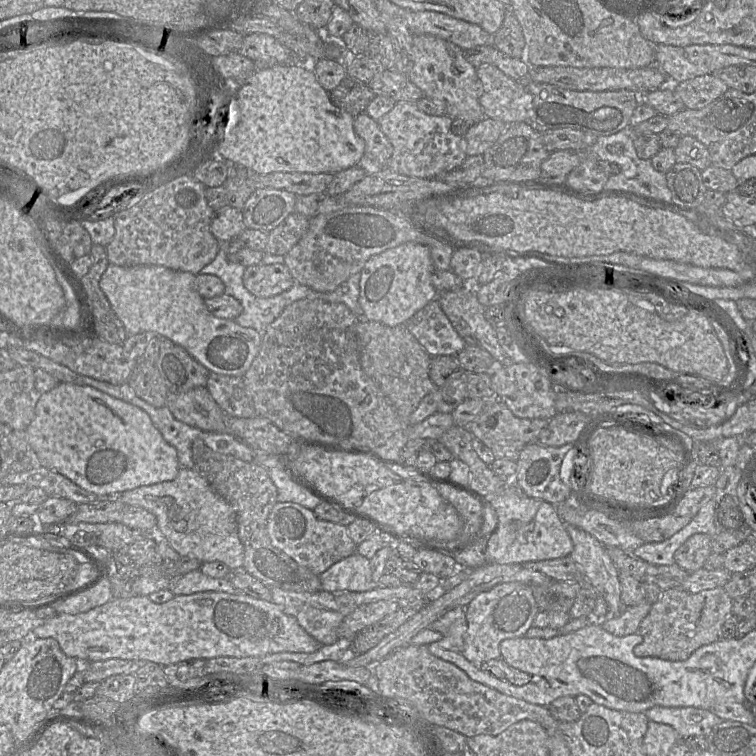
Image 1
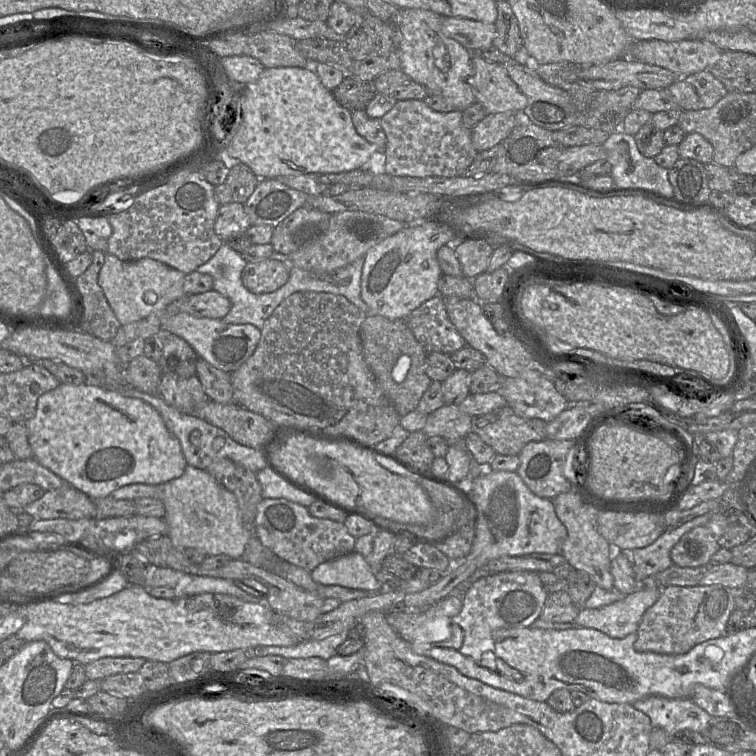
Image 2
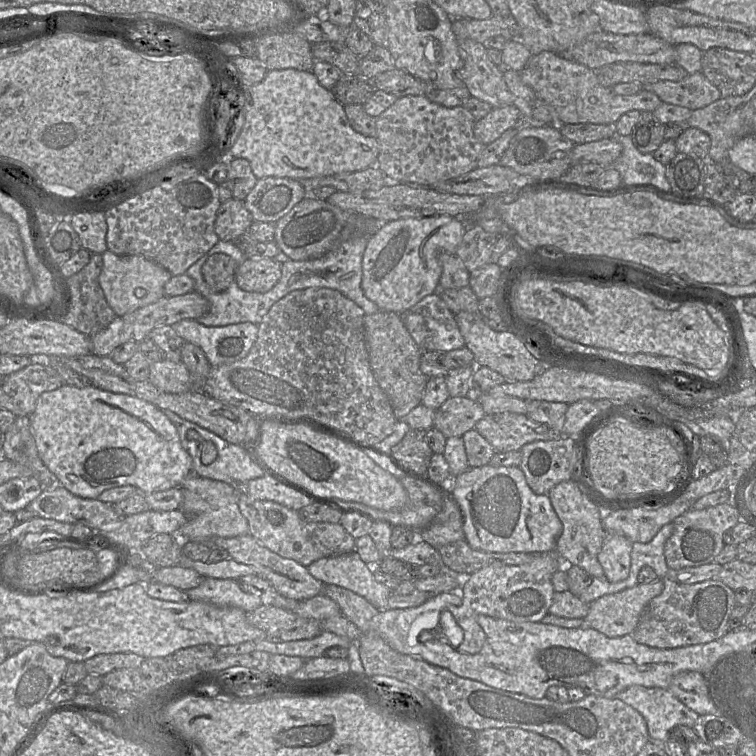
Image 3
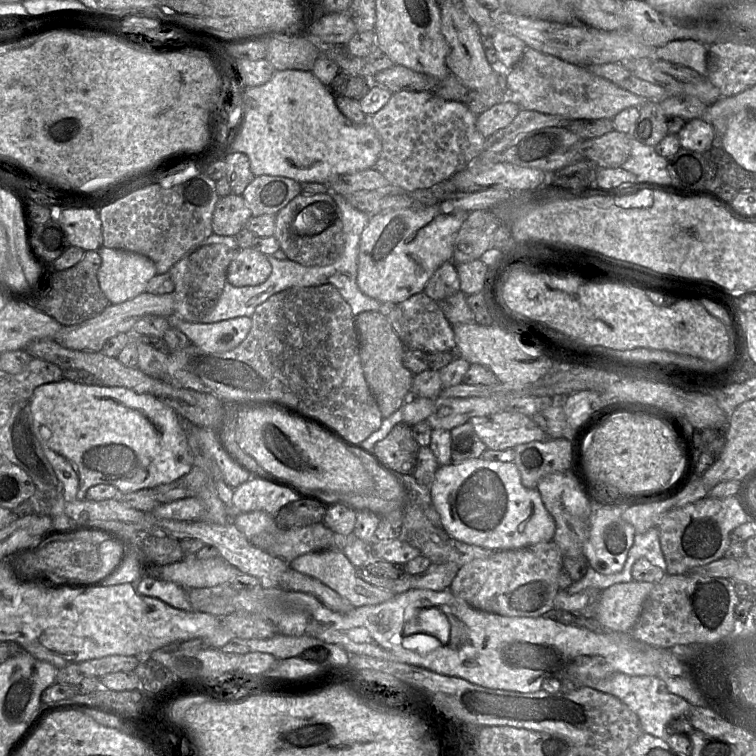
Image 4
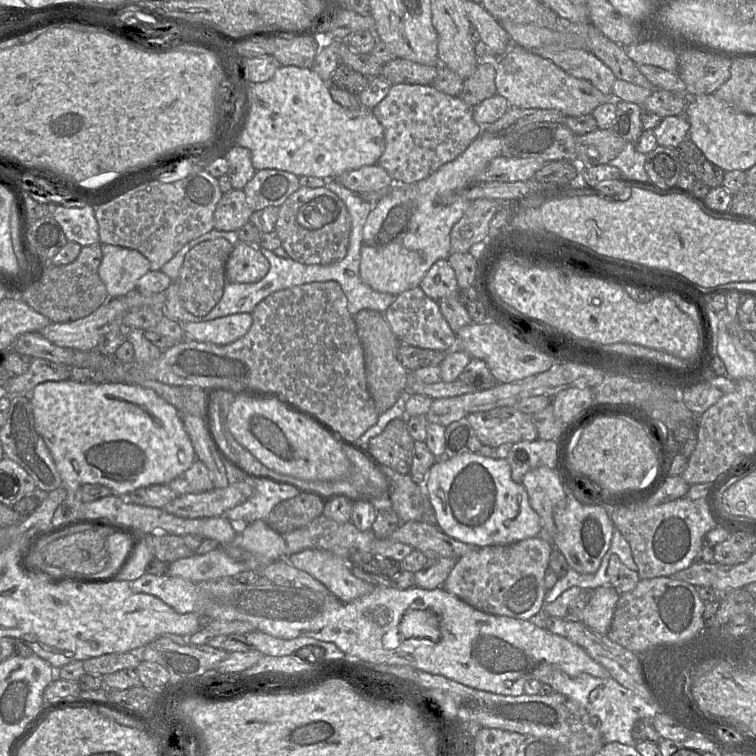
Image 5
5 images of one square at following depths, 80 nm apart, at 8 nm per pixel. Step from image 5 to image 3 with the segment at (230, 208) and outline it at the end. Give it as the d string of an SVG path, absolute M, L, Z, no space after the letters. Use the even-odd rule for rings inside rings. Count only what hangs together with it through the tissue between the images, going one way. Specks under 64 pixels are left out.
M232 198L221 203L214 229L220 240L232 241L247 231L253 221L245 202Z

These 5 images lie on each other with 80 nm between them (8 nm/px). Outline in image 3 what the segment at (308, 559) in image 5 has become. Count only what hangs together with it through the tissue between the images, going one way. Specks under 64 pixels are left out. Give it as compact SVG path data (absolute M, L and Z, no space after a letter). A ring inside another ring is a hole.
M355 550L336 556L320 558L312 562L307 569L310 575L323 584L332 584L346 588L365 598L379 611L417 607L430 599L434 594L437 594L416 590L408 595L397 594L394 589L388 588L375 580L373 566L366 564Z

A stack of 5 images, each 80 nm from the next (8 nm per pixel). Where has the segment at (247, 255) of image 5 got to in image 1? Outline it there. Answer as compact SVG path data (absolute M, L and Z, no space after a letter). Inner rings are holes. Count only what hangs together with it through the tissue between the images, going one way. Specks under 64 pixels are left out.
M257 264L246 267L243 284L256 297L269 298L276 296L295 283L295 280L284 264Z

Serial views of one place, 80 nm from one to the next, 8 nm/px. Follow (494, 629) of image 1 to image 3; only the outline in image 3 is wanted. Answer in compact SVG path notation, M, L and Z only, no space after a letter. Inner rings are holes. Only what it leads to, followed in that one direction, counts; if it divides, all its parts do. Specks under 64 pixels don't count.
M555 550L539 554L527 564L491 565L463 578L459 591L461 604L447 608L463 631L463 640L454 649L464 654L476 654L482 649L486 635L476 620L481 614L514 622L541 622L548 614L555 593L552 575L563 565Z

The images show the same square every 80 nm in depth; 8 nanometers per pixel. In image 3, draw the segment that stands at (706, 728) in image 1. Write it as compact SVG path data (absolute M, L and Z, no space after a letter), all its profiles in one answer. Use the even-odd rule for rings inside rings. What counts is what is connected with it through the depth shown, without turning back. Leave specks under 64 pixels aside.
M634 685L617 693L615 698L635 709L644 718L650 739L658 743L670 739L670 731L676 726L693 728L700 716L684 705L669 689Z

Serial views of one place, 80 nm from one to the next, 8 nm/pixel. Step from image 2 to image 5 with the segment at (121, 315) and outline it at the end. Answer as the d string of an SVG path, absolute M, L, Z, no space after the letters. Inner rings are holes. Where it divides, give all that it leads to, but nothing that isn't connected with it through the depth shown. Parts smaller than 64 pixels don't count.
M102 244L101 251L98 275L110 298L135 290L138 280L150 271L150 261L135 249Z

